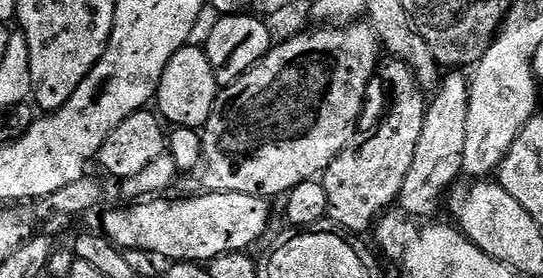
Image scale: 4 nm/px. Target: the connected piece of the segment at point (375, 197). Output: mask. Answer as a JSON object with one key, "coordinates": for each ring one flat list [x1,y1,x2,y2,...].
{"coordinates":[[397,61,385,79,393,86,393,104,389,112,370,135,348,143,323,173,329,202,328,218,349,231,365,231,369,226,370,230,392,208,389,206,398,202,407,169,411,169,411,161,415,161,419,133,423,133,427,95,424,95,426,92,416,72,408,63]]}

